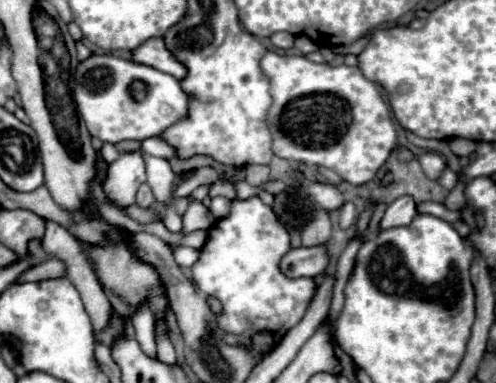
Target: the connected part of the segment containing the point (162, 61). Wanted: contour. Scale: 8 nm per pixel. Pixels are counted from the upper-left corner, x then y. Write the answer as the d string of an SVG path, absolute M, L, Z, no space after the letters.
M150 39L150 41L142 43L142 47L138 47L138 51L134 51L134 61L156 67L160 71L166 71L180 81L188 73L188 69L166 49L164 39Z

